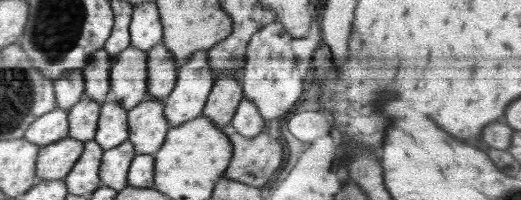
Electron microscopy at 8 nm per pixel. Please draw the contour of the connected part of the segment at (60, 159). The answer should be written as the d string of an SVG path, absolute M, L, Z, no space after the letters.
M70 137L42 147L37 159L37 181L64 181L84 151L85 144Z

